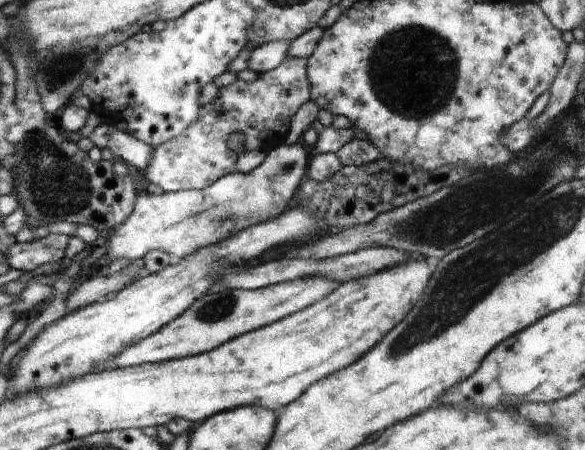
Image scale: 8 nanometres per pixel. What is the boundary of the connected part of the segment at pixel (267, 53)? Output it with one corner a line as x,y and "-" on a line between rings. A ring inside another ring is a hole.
278,40
263,43
253,48
248,67
248,76
258,75
277,68
289,54
290,41

